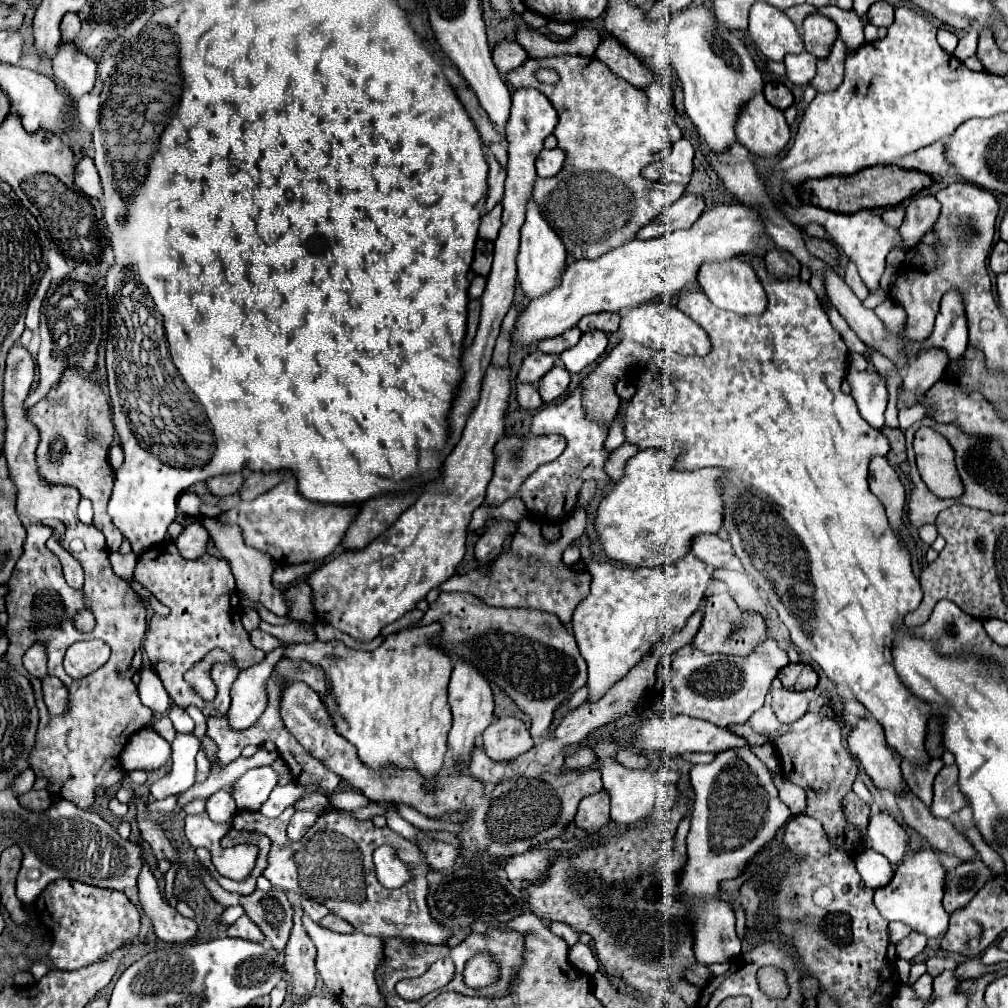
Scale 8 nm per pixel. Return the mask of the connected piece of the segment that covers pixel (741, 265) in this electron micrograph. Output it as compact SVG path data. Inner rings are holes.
M734 257L734 261L724 261L722 265L702 265L698 273L698 283L702 291L708 295L708 299L724 311L732 311L742 317L748 317L748 315L762 315L768 307L768 299L760 285L758 275L742 259Z

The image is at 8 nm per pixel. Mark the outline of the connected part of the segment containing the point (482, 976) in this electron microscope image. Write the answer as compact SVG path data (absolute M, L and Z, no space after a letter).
M482 953L480 957L472 957L472 961L468 961L464 971L468 987L490 985L492 981L496 981L496 977L498 977L498 967L486 953Z

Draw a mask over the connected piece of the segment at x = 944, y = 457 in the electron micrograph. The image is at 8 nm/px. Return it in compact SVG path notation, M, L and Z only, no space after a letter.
M920 427L914 435L914 453L920 477L936 497L960 497L962 481L954 465L954 449L940 433Z

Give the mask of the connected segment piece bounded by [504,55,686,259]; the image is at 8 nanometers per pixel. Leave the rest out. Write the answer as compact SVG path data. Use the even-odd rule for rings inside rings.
M560 55L550 59L526 59L518 69L504 75L508 83L518 87L534 87L544 93L554 109L558 111L558 125L554 135L558 139L558 149L566 153L566 161L562 171L556 177L536 179L534 185L534 203L540 207L542 217L550 223L556 235L566 245L566 251L574 259L598 259L604 253L636 239L636 233L648 225L658 213L668 209L674 201L678 201L686 187L684 185L662 185L648 181L640 175L642 167L666 159L672 149L672 141L668 129L664 125L652 125L646 111L646 93L632 85L624 85L624 79L616 77L602 61L594 57L574 57ZM538 69L554 69L560 79L554 85L542 83L536 79Z

